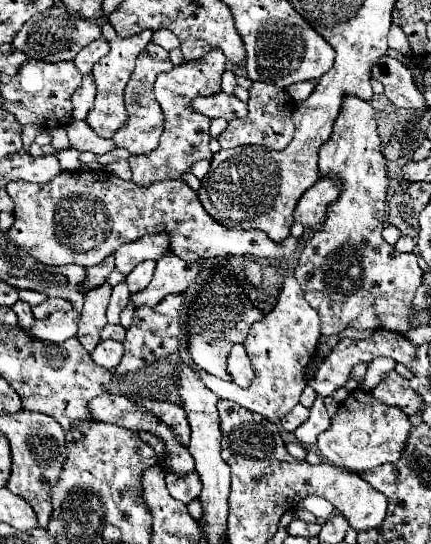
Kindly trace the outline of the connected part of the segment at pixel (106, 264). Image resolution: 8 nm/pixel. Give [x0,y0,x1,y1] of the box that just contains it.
[85,256,115,290]

